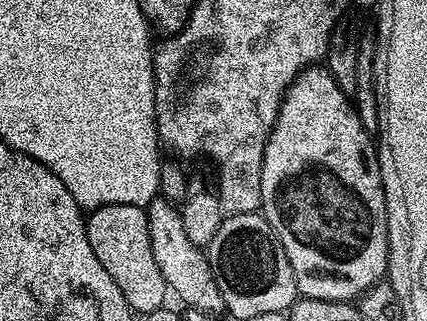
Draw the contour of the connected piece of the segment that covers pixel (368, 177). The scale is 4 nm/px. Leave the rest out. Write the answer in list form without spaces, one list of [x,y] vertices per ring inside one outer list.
[[[311,67],[302,70],[298,74],[298,78],[286,89],[286,95],[282,98],[282,106],[278,108],[278,118],[264,147],[260,195],[262,196],[260,212],[266,218],[266,222],[274,228],[278,242],[282,244],[288,255],[288,263],[292,263],[298,292],[302,297],[350,303],[361,297],[362,293],[368,291],[377,281],[383,280],[387,276],[390,244],[386,234],[386,196],[382,186],[382,168],[378,162],[376,141],[360,123],[357,108],[352,104],[351,98],[337,86],[336,79],[326,67]]]

